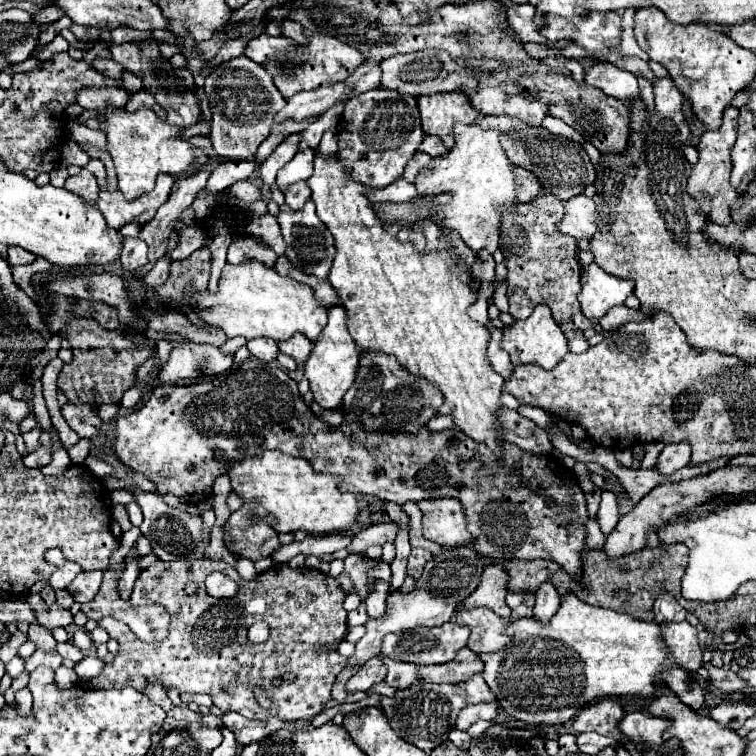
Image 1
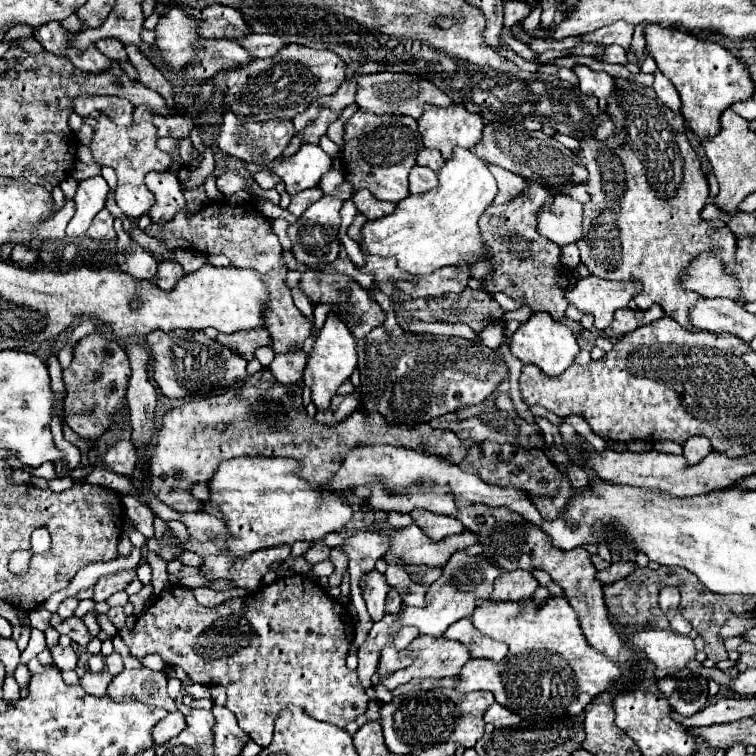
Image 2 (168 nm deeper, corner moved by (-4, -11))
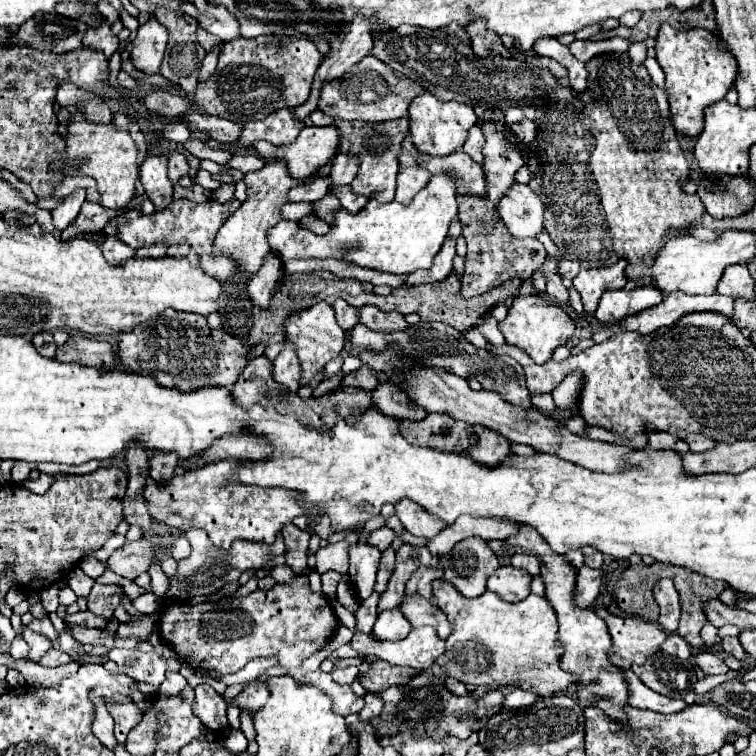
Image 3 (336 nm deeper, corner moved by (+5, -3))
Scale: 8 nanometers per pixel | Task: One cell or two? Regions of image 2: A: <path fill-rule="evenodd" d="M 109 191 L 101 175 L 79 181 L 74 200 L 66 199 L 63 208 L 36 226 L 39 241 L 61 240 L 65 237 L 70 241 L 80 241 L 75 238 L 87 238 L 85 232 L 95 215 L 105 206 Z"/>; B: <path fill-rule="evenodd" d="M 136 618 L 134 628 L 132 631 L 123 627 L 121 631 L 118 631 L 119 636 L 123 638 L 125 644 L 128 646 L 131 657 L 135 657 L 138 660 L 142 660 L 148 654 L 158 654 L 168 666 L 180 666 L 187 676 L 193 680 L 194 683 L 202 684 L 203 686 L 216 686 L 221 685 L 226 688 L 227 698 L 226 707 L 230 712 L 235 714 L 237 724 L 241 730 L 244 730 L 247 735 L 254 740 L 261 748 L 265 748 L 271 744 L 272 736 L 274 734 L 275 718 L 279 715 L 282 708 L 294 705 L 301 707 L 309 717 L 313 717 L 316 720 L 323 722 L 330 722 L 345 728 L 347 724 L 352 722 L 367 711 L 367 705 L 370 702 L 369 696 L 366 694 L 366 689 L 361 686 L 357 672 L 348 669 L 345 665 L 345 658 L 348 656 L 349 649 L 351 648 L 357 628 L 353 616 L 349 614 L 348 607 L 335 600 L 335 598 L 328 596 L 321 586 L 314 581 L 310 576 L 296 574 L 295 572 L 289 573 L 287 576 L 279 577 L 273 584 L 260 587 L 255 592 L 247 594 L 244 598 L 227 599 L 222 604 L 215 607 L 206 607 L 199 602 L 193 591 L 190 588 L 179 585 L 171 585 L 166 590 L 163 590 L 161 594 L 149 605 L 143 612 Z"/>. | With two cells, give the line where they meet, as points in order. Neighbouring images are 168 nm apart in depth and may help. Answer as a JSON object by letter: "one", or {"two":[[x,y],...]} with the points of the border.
{"A":{"two":[[74,200],[75,209],[65,227],[66,236]]},"B":"one"}

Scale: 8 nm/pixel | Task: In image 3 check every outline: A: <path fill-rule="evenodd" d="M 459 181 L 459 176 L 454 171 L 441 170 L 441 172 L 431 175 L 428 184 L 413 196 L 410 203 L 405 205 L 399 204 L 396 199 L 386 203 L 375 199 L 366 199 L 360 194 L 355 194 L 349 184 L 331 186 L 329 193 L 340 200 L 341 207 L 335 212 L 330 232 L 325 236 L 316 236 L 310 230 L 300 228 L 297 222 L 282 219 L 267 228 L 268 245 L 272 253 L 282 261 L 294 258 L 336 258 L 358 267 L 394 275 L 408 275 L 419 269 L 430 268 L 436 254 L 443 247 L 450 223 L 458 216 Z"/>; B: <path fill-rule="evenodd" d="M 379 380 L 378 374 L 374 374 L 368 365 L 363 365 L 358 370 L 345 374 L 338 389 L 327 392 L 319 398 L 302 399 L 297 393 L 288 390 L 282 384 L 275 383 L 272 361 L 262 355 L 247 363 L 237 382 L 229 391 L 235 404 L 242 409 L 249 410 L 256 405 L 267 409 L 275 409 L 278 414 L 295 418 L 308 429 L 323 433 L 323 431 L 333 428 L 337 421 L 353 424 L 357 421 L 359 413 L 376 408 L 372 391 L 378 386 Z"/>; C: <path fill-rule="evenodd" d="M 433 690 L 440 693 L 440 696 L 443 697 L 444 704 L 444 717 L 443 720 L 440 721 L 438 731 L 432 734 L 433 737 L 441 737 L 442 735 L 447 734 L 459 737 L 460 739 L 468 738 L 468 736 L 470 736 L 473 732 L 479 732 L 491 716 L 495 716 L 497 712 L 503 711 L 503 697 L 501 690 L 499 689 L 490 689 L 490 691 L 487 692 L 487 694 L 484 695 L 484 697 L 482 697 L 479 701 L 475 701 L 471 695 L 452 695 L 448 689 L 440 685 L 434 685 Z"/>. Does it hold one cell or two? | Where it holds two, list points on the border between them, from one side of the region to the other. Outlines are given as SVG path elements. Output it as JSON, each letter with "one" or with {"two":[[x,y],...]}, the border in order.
{"A":{"two":[[369,199],[355,213],[341,207]]},"B":{"two":[[338,388],[349,385],[371,391]]},"C":"one"}

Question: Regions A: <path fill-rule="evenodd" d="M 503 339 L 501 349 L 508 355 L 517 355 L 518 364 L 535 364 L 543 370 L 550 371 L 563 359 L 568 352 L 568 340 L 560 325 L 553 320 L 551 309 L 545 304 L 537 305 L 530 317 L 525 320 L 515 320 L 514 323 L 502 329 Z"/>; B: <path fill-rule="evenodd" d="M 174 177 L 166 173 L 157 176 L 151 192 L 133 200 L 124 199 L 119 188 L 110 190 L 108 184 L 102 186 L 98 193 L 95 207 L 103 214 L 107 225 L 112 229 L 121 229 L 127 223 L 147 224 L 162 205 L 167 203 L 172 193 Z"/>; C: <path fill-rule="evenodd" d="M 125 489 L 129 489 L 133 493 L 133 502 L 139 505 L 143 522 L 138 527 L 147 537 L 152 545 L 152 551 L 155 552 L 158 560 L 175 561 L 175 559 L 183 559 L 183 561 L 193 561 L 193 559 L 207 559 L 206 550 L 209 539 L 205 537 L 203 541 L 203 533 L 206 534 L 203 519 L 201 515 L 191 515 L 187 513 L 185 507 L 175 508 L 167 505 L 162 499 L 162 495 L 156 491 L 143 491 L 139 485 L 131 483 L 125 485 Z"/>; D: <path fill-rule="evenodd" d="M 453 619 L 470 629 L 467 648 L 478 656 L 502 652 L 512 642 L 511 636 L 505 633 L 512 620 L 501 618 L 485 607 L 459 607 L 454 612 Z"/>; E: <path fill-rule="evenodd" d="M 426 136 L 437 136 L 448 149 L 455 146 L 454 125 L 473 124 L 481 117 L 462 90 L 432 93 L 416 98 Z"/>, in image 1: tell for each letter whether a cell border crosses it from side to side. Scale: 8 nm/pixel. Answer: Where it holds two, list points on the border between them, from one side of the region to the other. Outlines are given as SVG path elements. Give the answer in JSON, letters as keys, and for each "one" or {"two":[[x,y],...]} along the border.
{"A":"one","B":"one","C":"one","D":"one","E":"one"}

